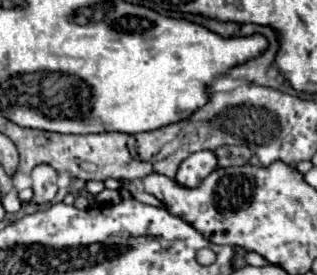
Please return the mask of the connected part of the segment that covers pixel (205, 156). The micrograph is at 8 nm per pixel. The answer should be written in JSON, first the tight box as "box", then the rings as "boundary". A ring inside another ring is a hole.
{"box":[175,150,217,188],"boundary":[[[209,150],[195,152],[187,160],[183,160],[183,164],[179,166],[175,182],[185,188],[195,188],[215,170],[215,166],[217,166],[217,158],[213,152]]]}

